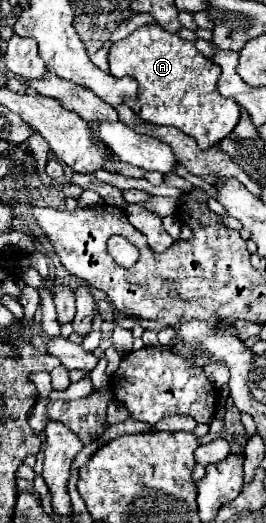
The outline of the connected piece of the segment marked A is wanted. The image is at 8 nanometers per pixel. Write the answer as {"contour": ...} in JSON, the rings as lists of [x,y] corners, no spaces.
{"contour":[[[158,24],[140,26],[128,38],[114,42],[108,52],[108,64],[114,76],[132,76],[138,80],[138,98],[132,100],[130,108],[142,120],[174,126],[192,136],[202,150],[218,144],[238,124],[238,104],[216,90],[220,66],[202,56],[194,42],[166,32]]]}

